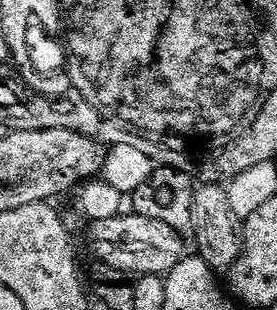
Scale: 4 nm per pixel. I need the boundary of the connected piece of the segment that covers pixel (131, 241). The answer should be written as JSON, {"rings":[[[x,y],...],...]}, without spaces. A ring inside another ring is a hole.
{"rings":[[[121,214],[114,218],[98,220],[87,225],[88,248],[96,255],[99,263],[119,272],[127,272],[129,277],[167,277],[186,255],[185,237],[166,226],[166,222],[154,222],[154,218],[142,218],[135,214]]]}

